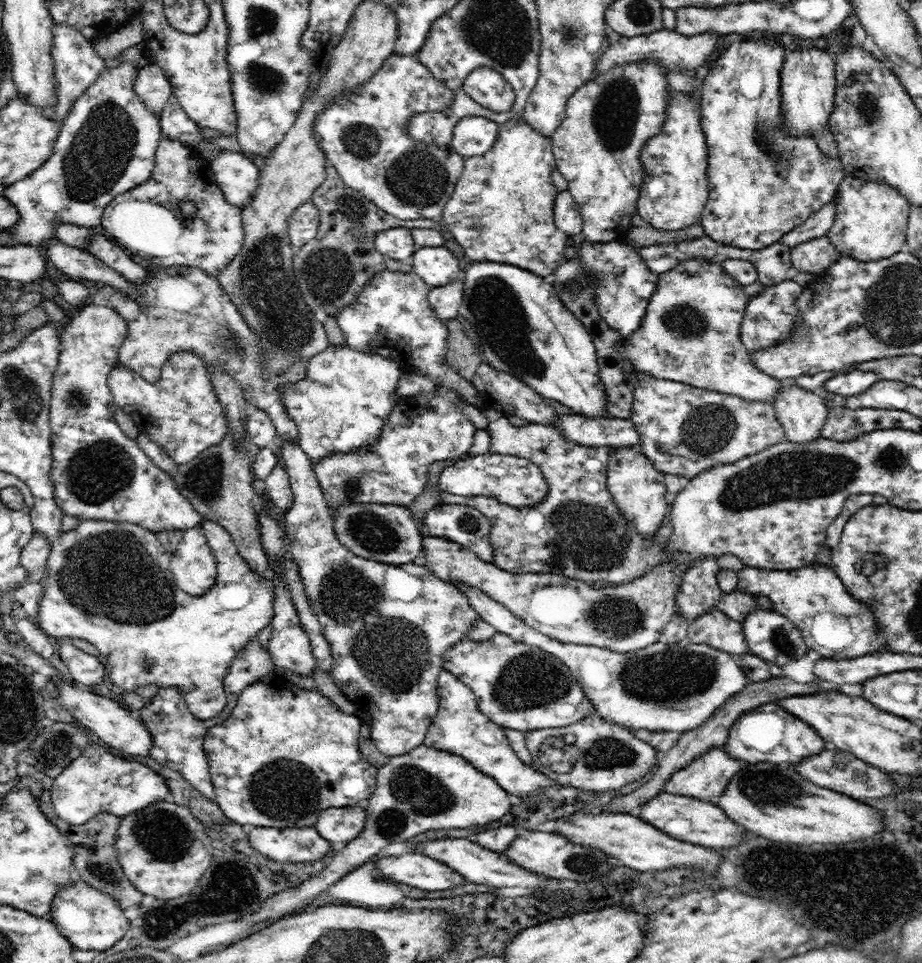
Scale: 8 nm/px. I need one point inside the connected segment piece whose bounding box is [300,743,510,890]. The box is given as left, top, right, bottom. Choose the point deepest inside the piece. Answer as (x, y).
(427, 789)

